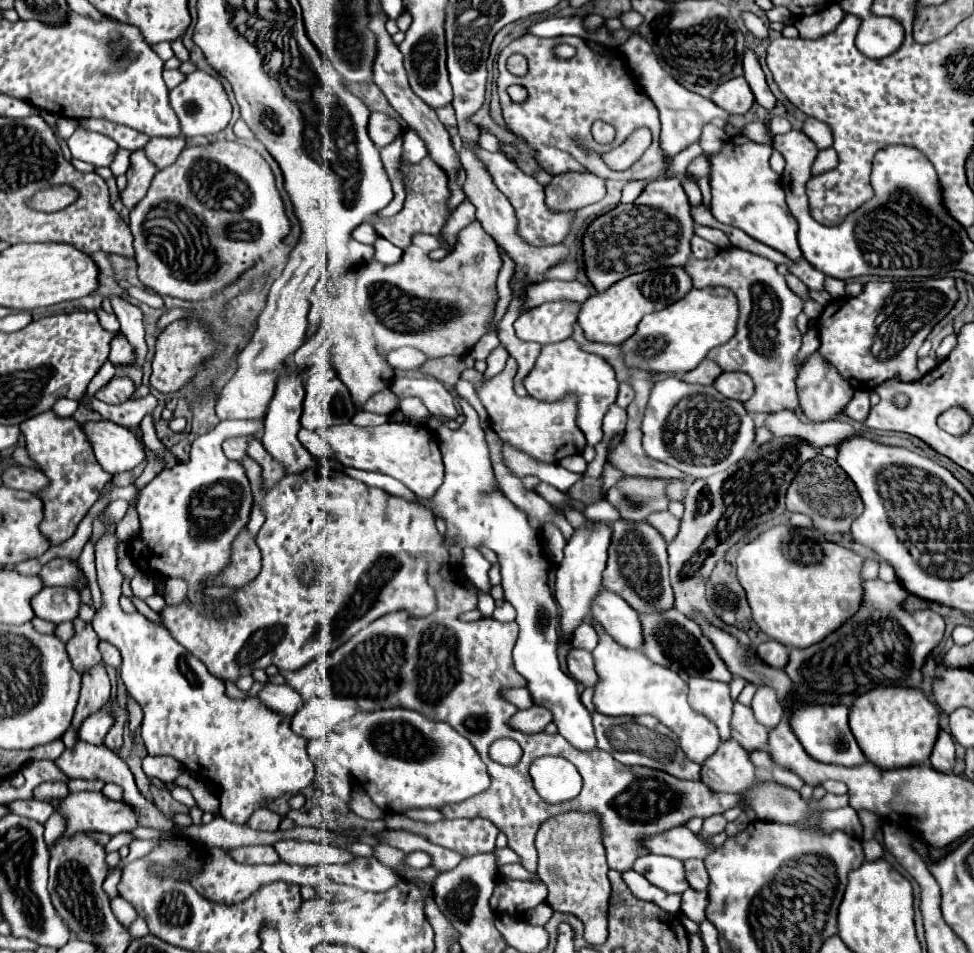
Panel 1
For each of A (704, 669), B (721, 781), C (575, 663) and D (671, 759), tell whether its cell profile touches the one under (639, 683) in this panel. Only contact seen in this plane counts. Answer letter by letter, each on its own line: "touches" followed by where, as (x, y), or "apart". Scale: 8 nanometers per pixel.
A: touches (663, 665)
B: touches (712, 753)
C: touches (595, 669)
D: touches (657, 721)

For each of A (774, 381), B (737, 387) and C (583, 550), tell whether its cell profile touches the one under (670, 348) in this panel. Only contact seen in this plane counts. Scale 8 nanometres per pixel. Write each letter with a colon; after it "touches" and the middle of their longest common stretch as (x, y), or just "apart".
A: touches (738, 310)
B: apart
C: apart

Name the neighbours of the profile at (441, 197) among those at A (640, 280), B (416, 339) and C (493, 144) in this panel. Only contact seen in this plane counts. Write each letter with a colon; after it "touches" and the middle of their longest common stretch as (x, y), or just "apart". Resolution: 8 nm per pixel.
A: apart
B: touches (416, 234)
C: apart

